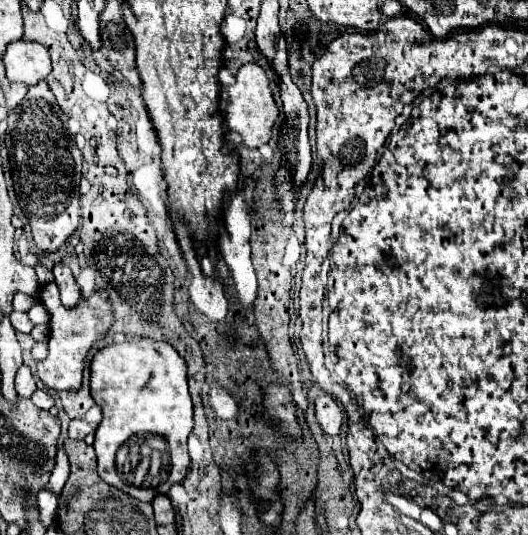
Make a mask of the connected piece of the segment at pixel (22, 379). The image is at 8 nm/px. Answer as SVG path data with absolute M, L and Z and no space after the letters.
M22 365L22 367L18 369L18 375L16 375L16 393L18 393L20 397L32 397L32 393L34 393L36 389L38 389L38 387L36 387L36 381L34 381L30 369L28 369L26 365Z

